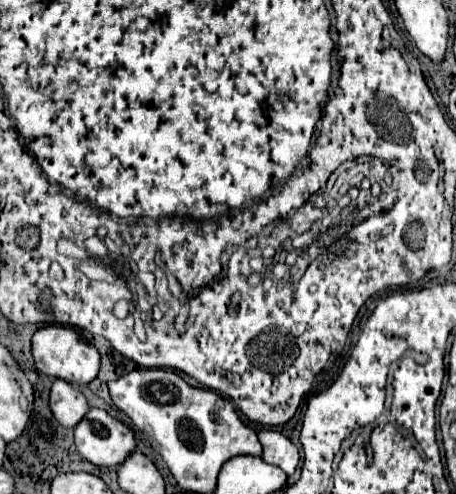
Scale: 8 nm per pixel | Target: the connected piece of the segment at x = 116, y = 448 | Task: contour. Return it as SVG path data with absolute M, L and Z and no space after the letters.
M90 409L74 427L74 443L82 457L100 467L120 465L136 447L134 433L104 409Z

